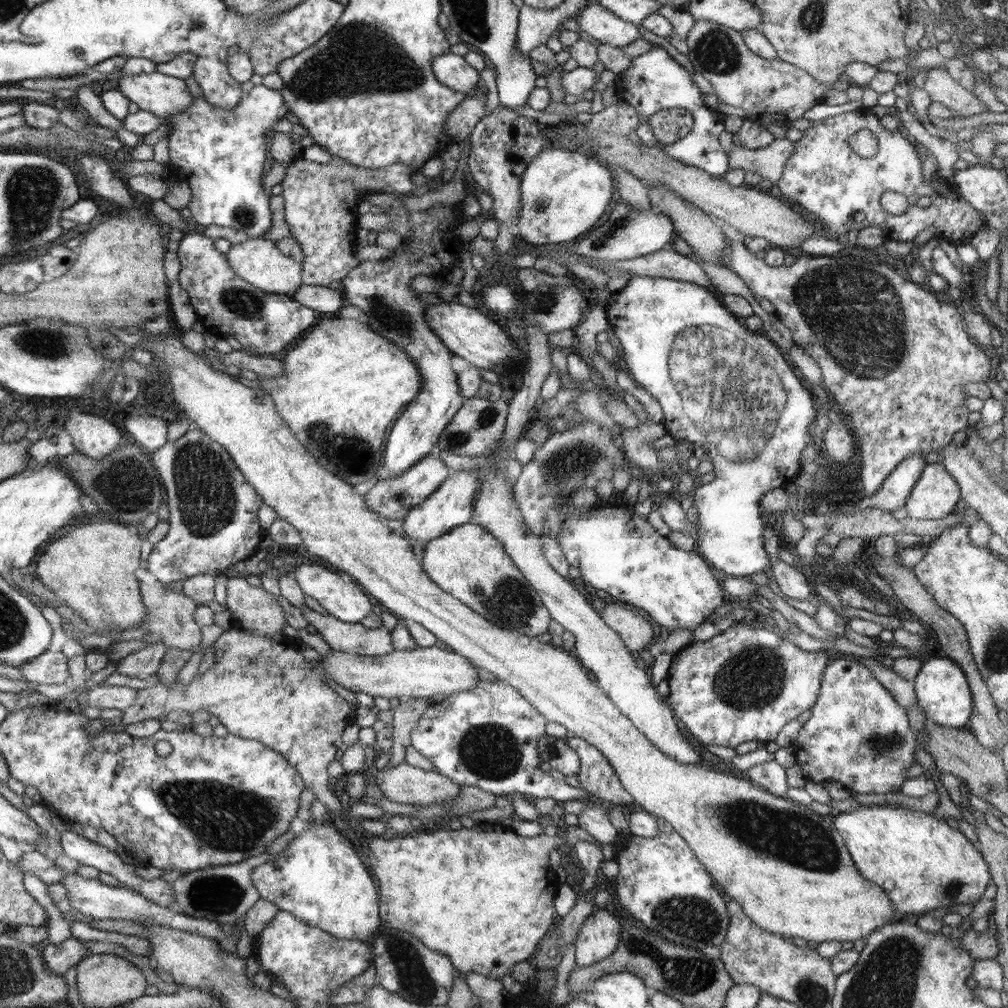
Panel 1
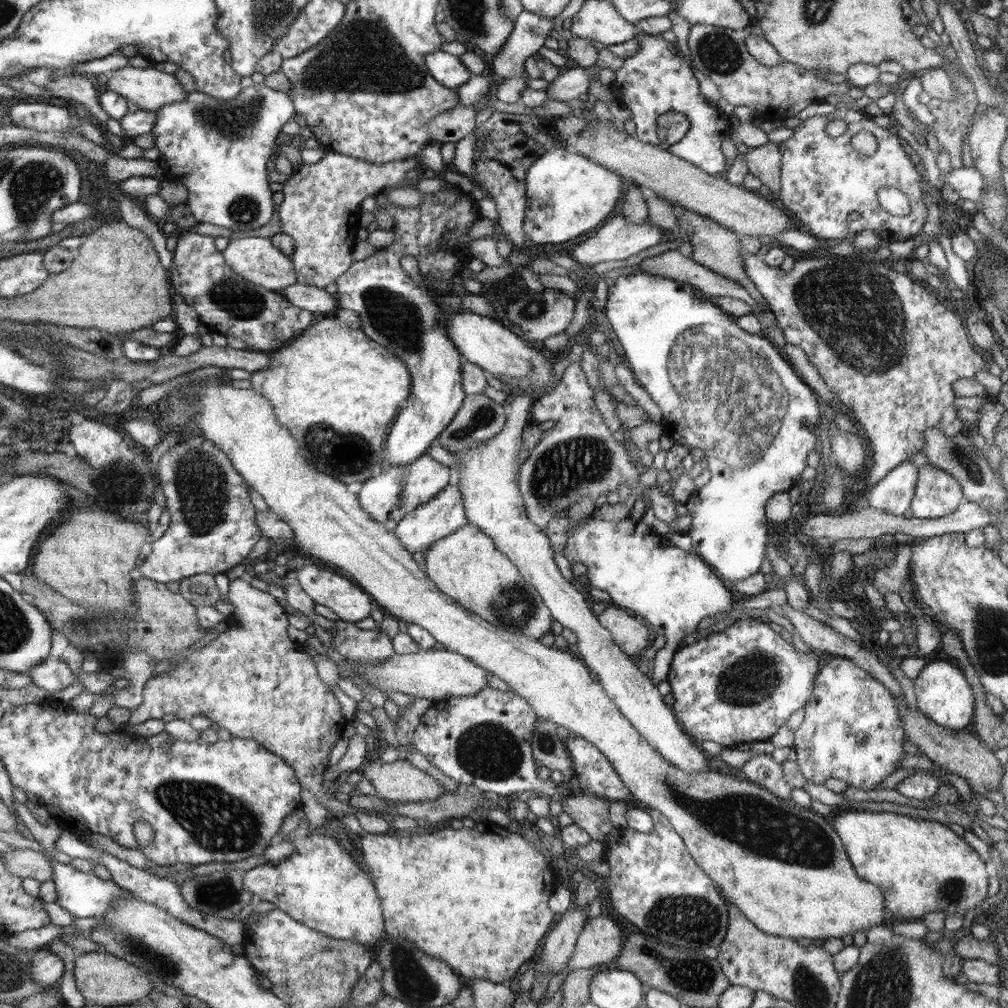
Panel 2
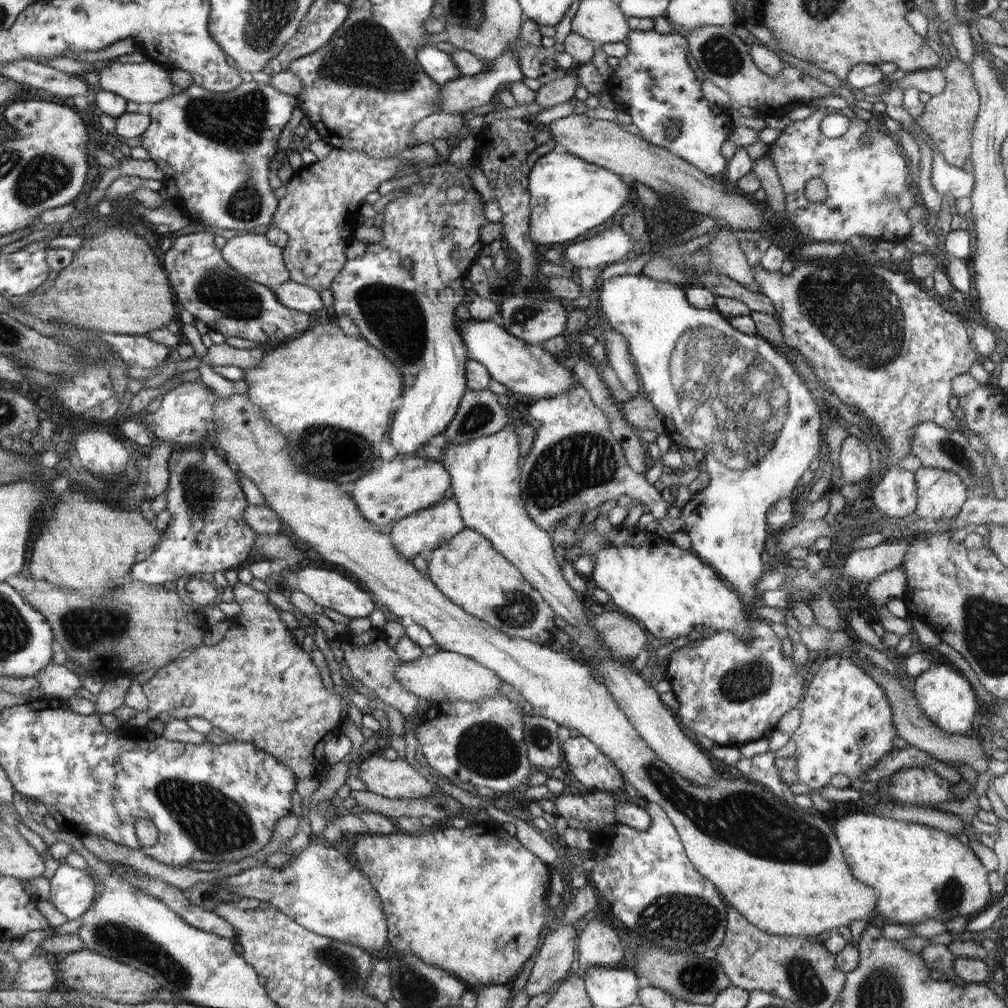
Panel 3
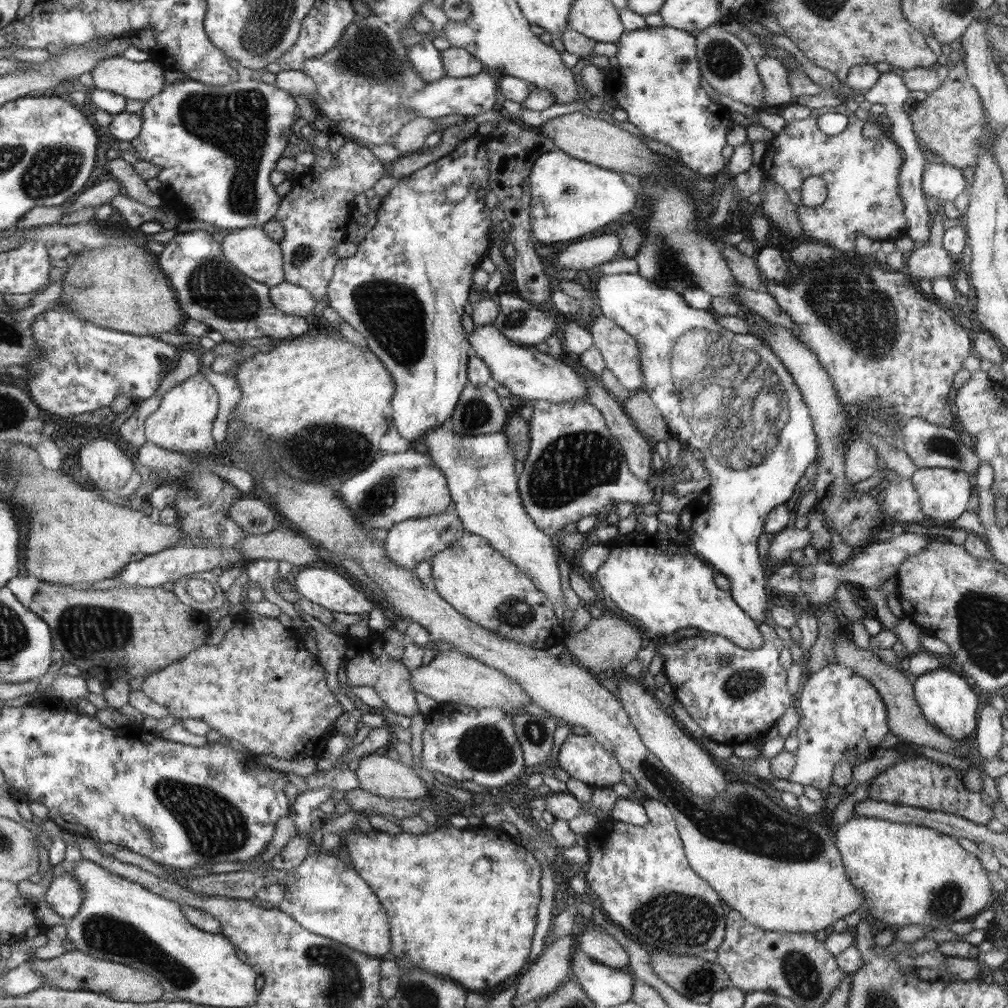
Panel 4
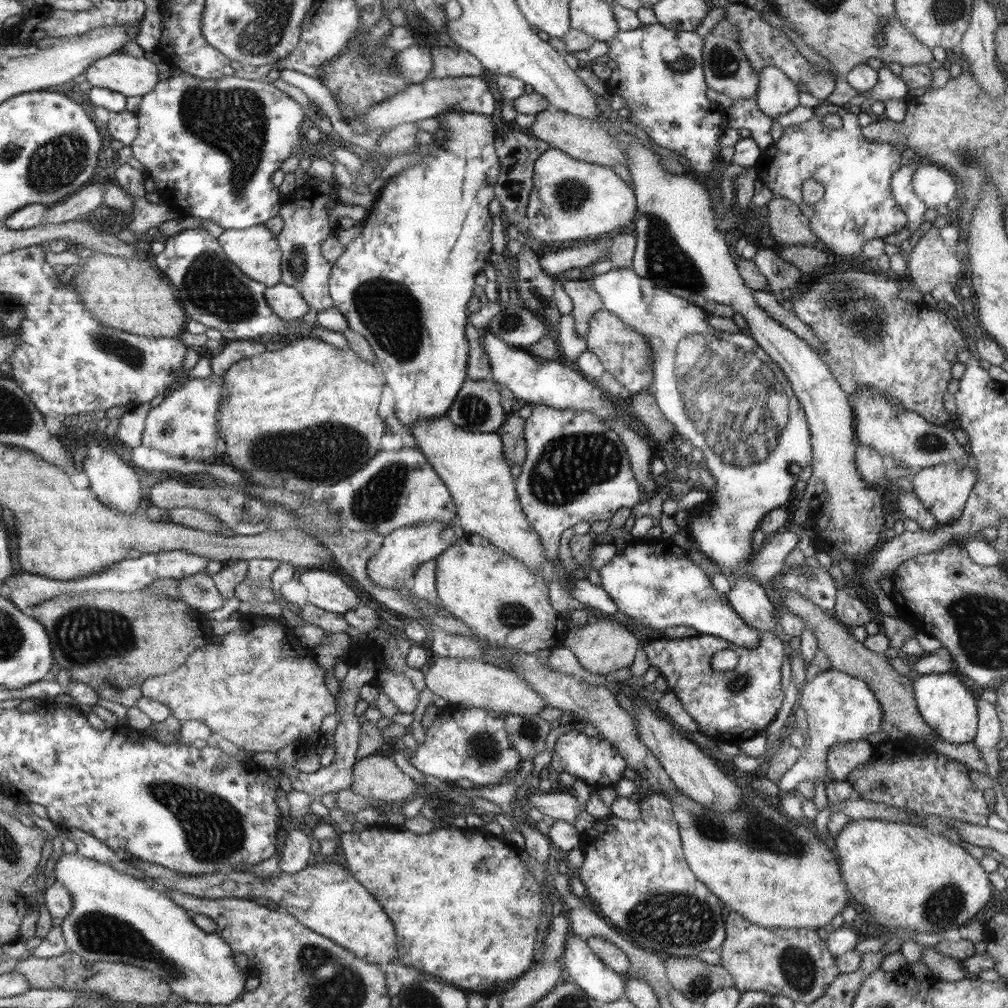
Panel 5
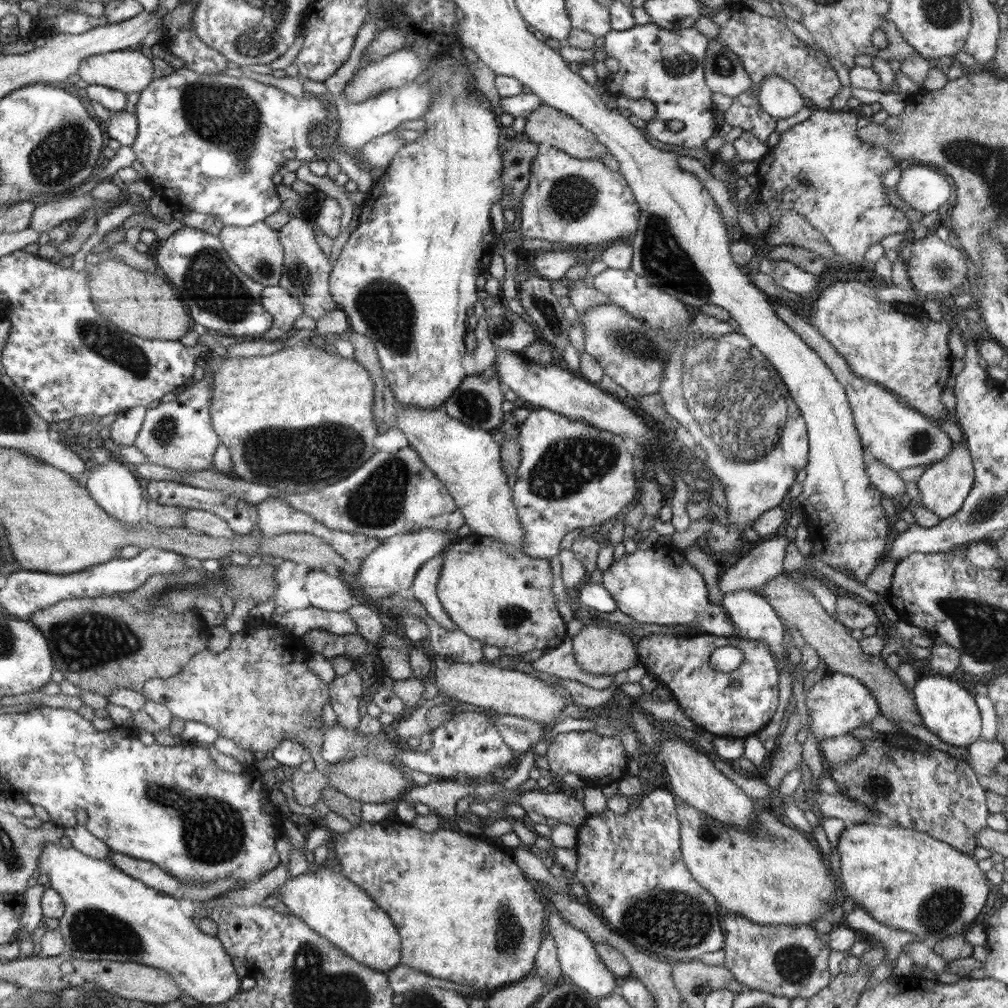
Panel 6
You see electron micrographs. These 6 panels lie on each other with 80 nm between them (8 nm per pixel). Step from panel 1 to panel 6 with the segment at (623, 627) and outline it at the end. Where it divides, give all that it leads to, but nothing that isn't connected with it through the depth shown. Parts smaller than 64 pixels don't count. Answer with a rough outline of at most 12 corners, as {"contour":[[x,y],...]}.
{"contour":[[587,623],[570,642],[588,674],[638,664],[634,642]]}

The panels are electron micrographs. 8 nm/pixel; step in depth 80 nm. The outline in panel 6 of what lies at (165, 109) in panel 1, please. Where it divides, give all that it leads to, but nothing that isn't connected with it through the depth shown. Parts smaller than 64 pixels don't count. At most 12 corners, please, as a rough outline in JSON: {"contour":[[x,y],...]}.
{"contour":[[135,49],[86,58],[83,85],[126,94],[154,83],[152,62]]}

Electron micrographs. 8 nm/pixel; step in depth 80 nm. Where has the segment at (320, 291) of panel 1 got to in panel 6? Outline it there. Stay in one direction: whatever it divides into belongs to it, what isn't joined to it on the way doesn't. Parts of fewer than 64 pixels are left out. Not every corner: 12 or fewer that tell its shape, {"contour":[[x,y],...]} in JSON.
{"contour":[[282,286],[264,287],[260,305],[273,316],[258,340],[284,339],[304,306]]}

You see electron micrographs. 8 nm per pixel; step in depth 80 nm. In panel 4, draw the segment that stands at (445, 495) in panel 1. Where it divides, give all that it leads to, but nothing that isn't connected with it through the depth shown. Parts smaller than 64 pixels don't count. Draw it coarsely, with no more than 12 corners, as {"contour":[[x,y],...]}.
{"contour":[[452,506],[388,531],[387,556],[414,571],[463,536]]}

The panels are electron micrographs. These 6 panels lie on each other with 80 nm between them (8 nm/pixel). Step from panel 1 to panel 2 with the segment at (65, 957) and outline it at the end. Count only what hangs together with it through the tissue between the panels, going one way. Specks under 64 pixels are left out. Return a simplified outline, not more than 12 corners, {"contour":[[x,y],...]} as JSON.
{"contour":[[45,945],[32,953],[32,971],[40,985],[63,979],[66,965]]}

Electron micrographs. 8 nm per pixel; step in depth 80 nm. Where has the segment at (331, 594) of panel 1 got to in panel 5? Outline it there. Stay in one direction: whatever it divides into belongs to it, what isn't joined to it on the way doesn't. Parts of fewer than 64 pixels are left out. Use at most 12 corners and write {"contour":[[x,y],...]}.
{"contour":[[305,568],[298,580],[308,602],[344,614],[360,604],[340,576]]}

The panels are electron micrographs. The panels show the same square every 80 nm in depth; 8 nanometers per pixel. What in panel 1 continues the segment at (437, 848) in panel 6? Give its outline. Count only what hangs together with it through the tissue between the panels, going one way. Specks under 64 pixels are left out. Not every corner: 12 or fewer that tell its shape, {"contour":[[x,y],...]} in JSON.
{"contour":[[546,833],[369,835],[384,926],[501,979],[552,928]]}

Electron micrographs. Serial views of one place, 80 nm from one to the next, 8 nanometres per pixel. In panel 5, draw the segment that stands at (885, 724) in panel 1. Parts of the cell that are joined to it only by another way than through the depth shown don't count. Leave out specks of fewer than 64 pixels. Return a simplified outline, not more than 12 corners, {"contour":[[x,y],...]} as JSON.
{"contour":[[828,669],[804,683],[810,741],[780,795],[829,779],[831,746],[881,730],[859,677]]}

